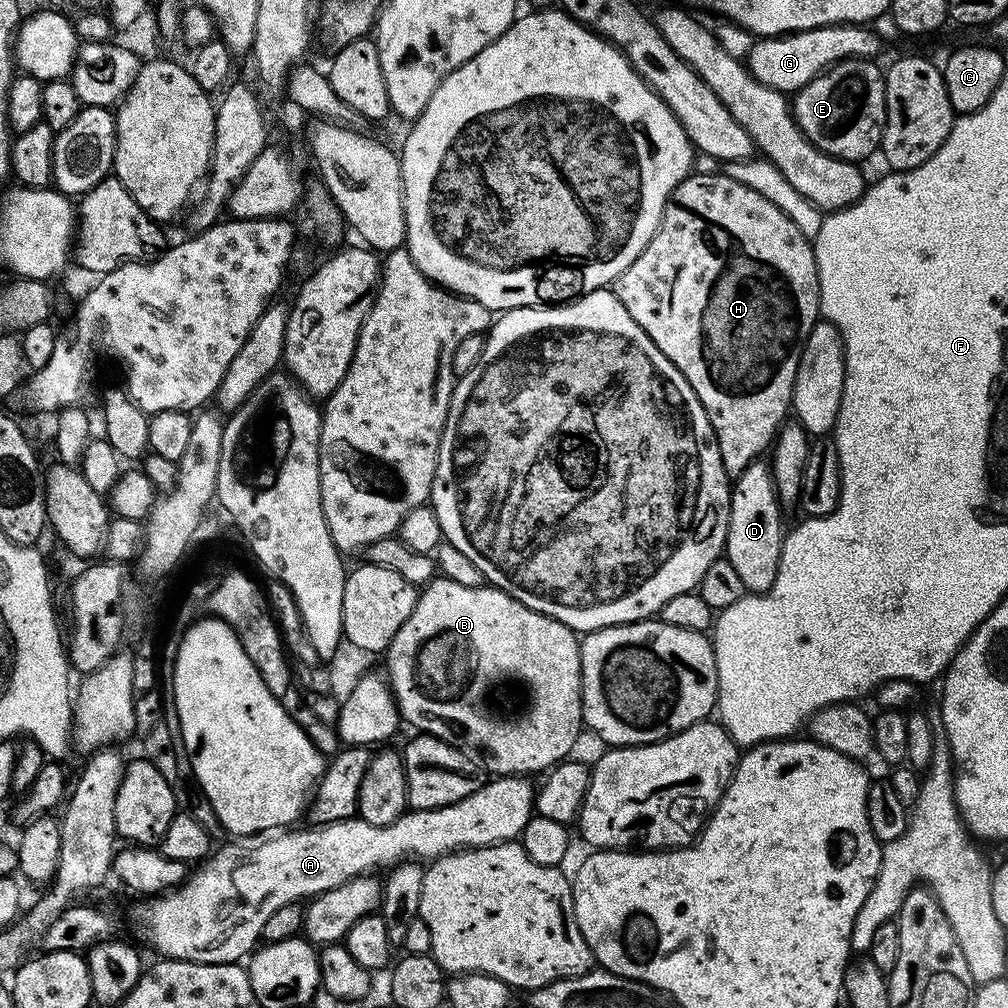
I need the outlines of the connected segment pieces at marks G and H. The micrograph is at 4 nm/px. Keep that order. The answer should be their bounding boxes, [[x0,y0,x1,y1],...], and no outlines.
[[746,24,880,94],[610,174,821,478]]

